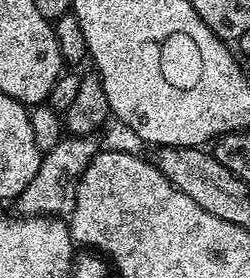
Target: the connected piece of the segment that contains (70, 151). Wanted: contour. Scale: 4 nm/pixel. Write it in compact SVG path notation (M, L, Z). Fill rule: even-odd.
M66 135L59 142L59 146L55 146L55 150L44 153L41 157L39 174L31 178L27 190L23 190L23 194L19 194L16 198L16 211L23 216L68 217L75 210L75 198L81 175L97 157L99 145L95 141L93 136Z

